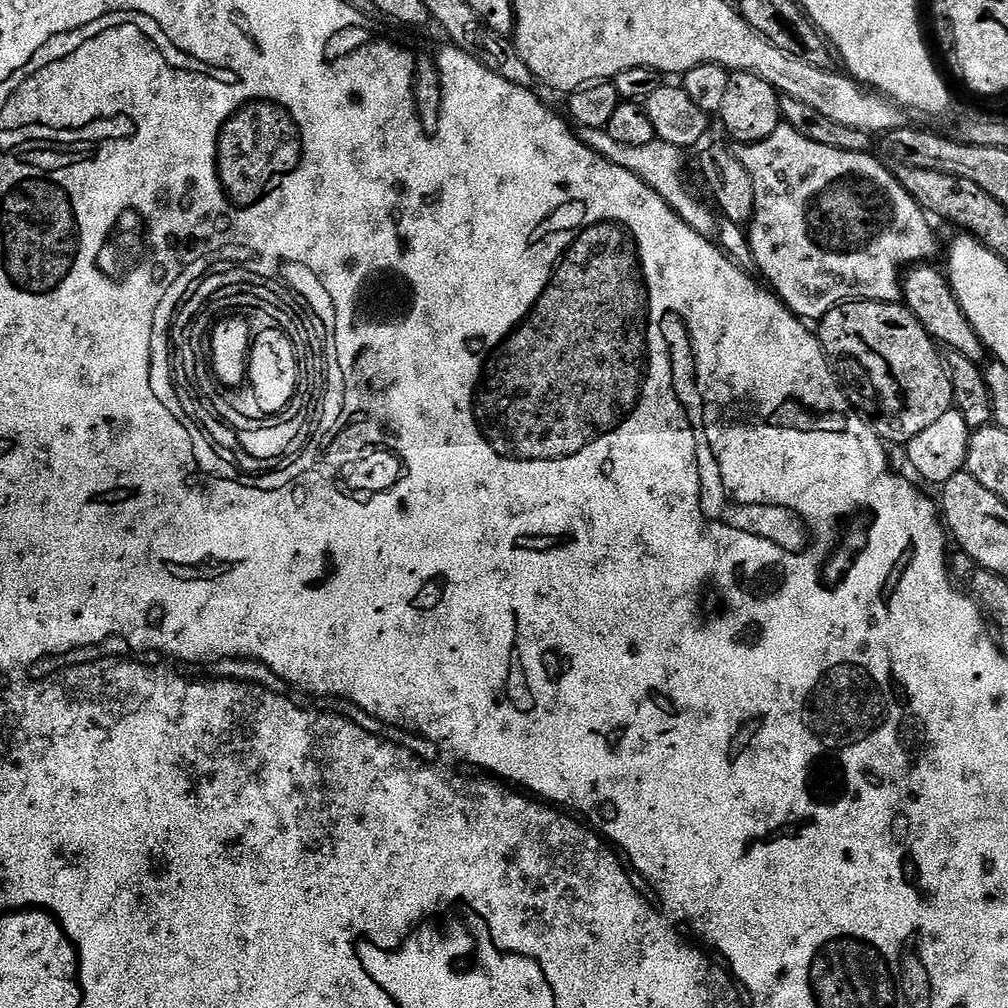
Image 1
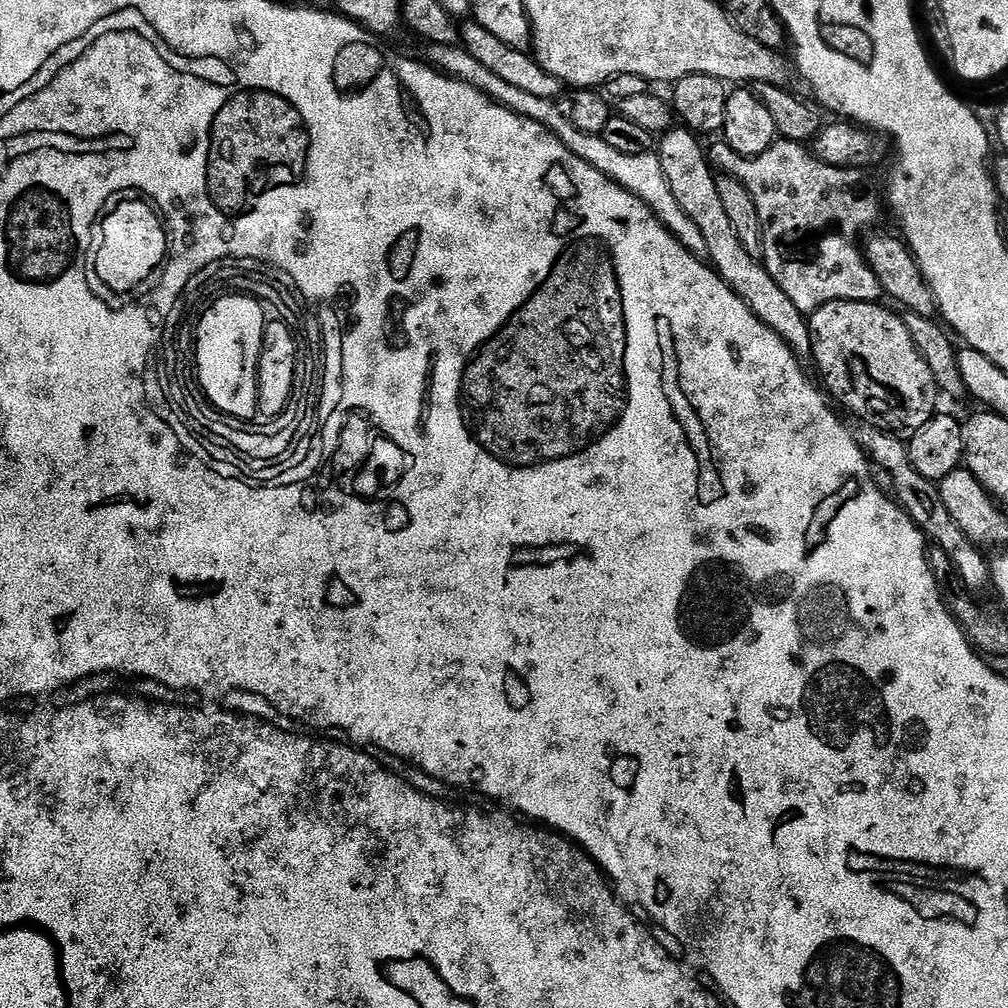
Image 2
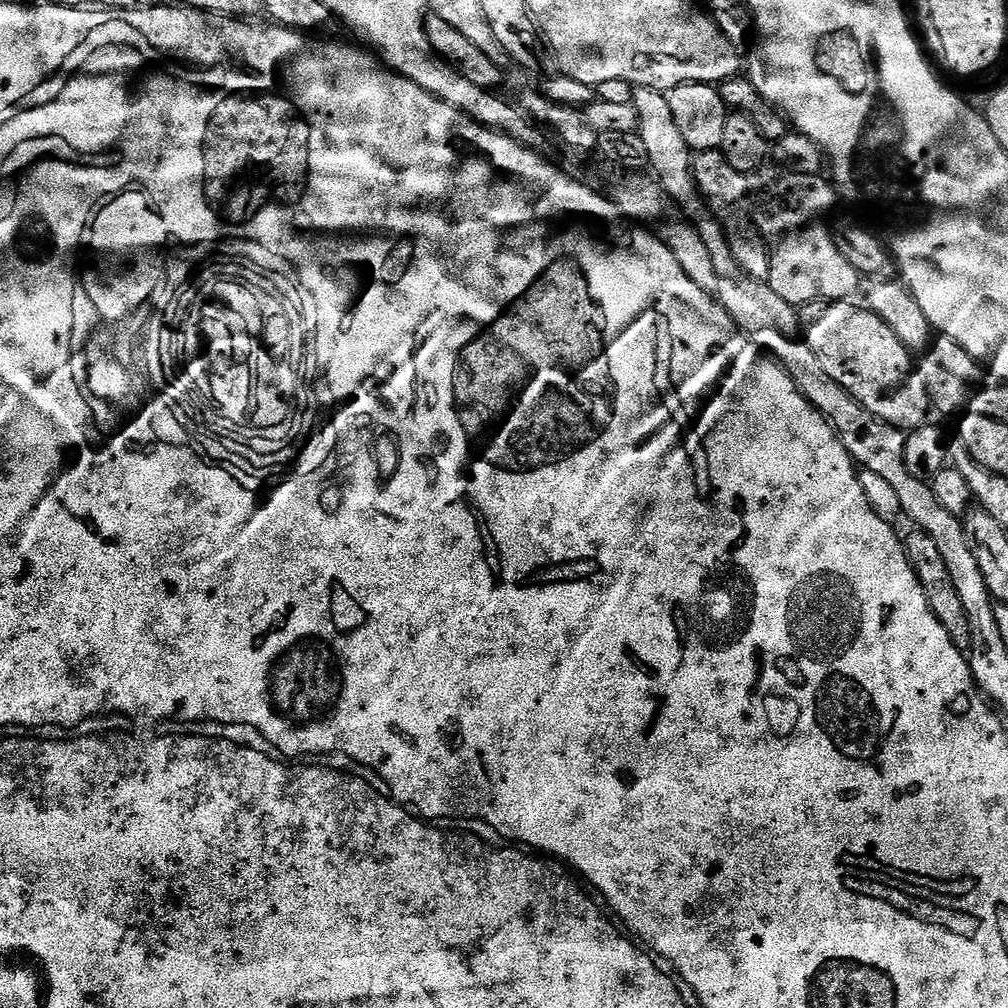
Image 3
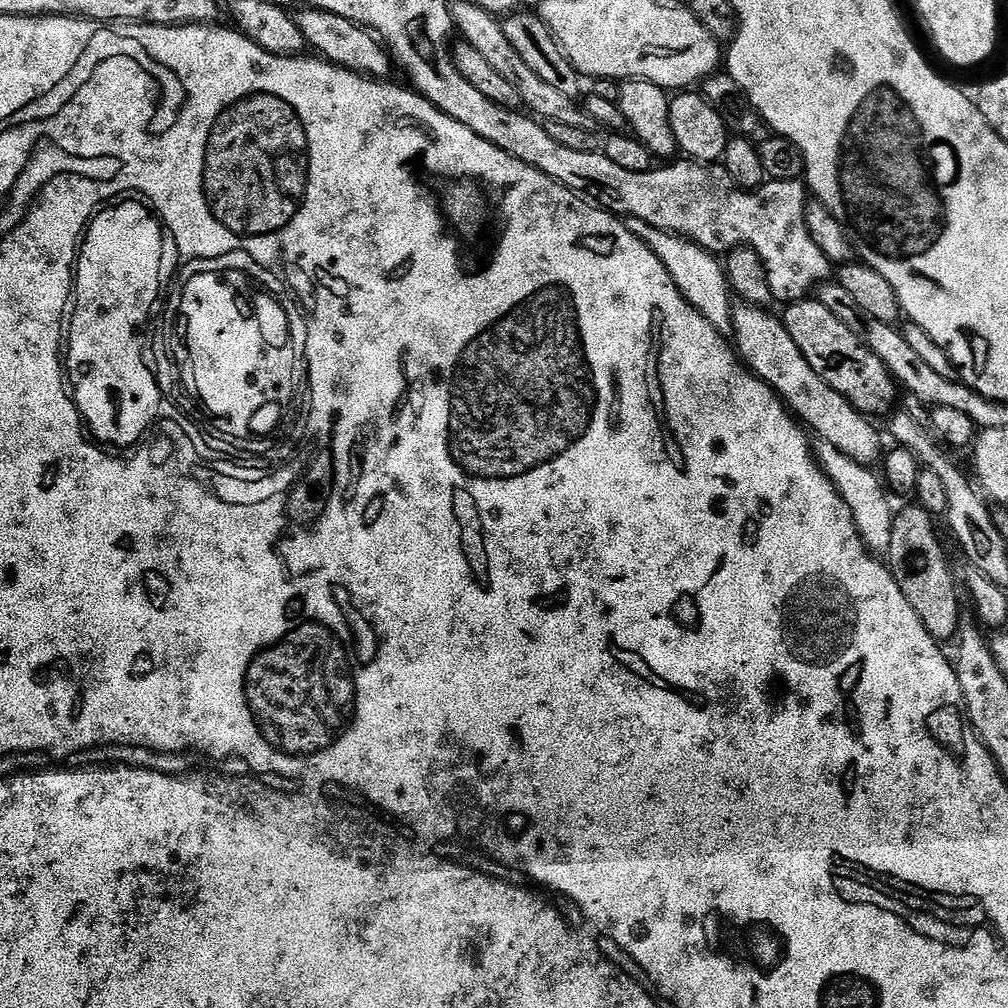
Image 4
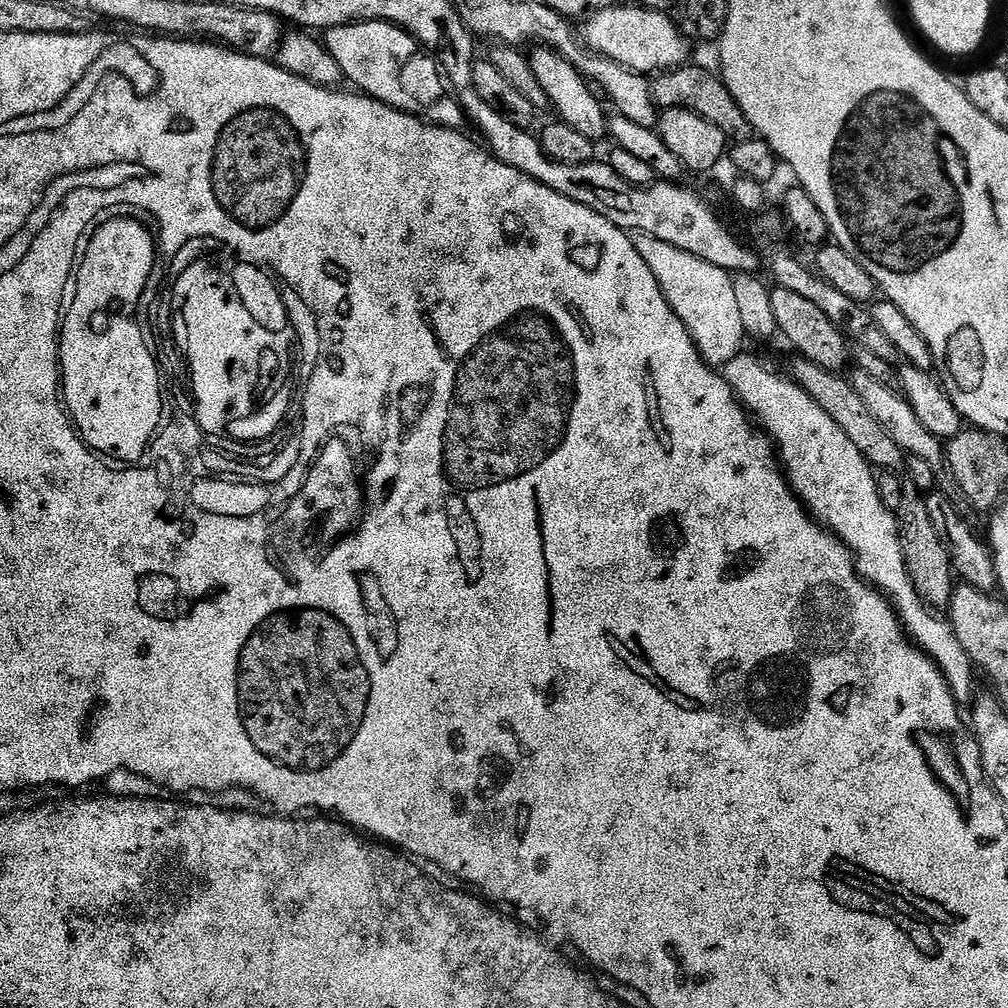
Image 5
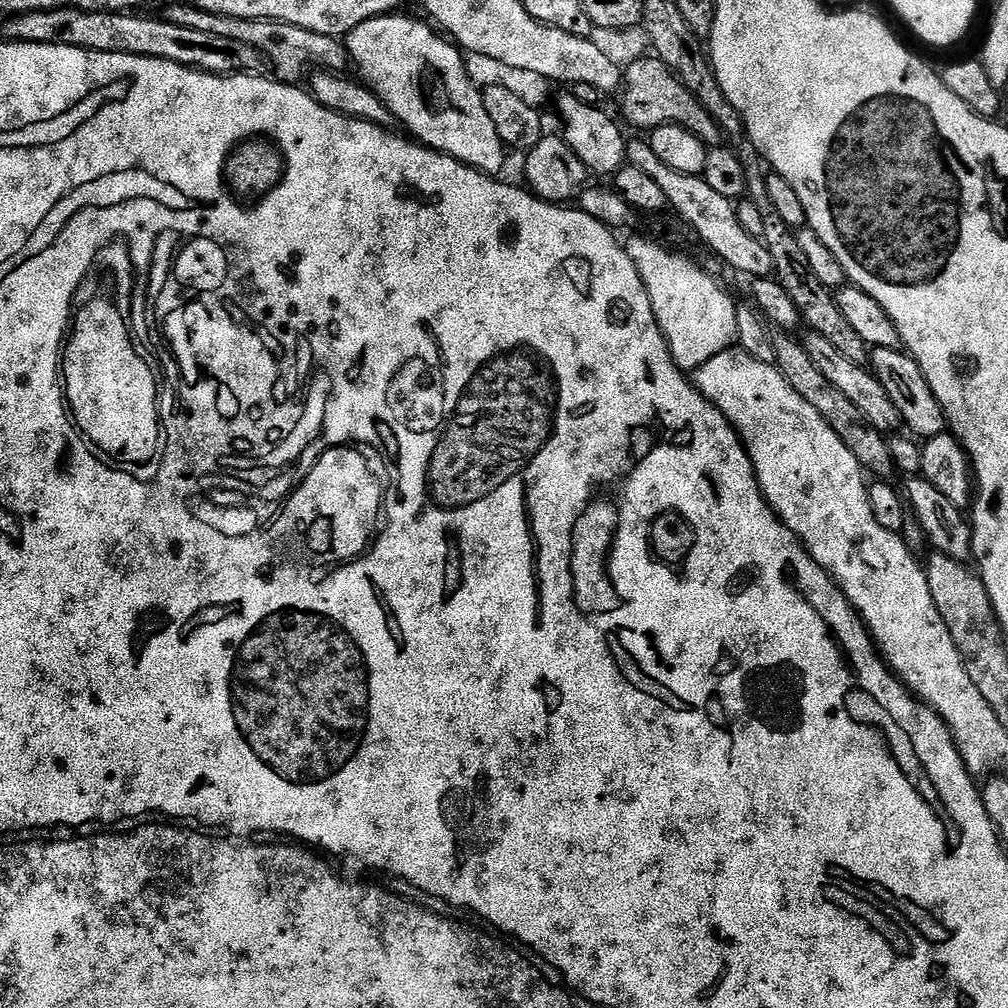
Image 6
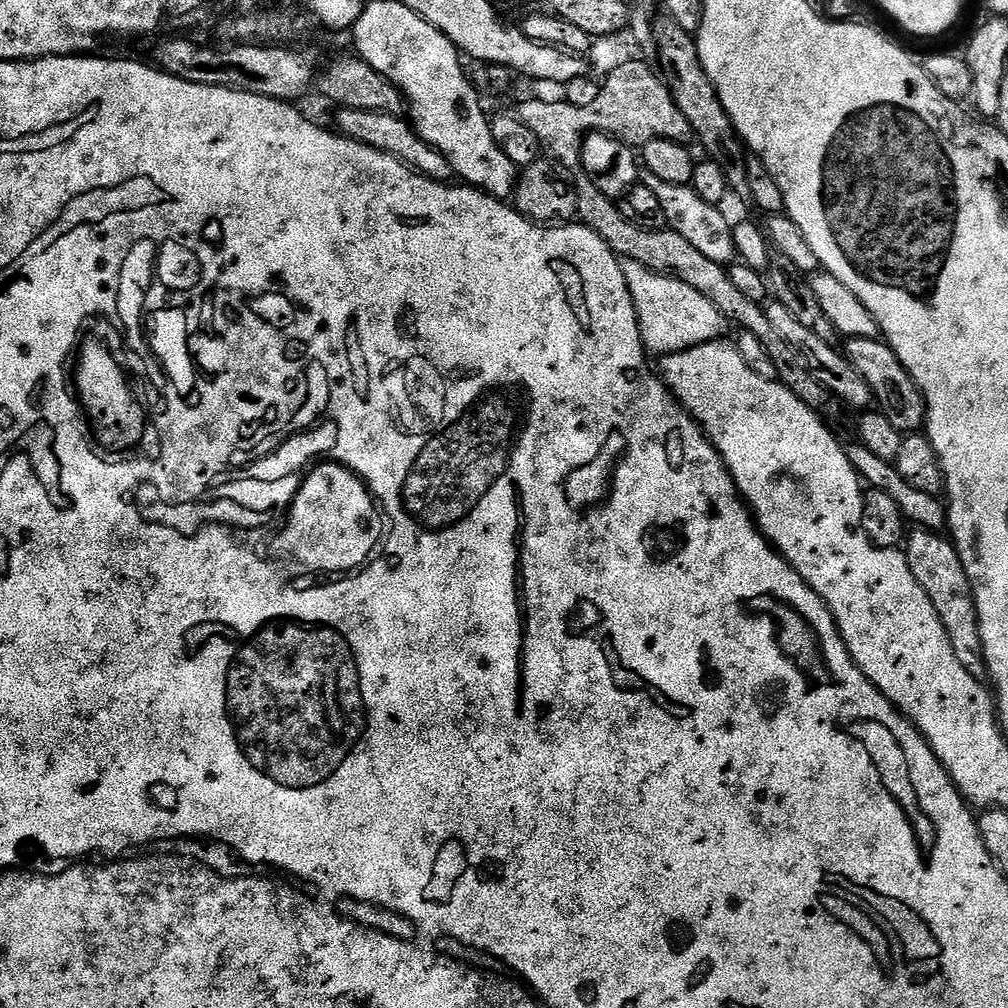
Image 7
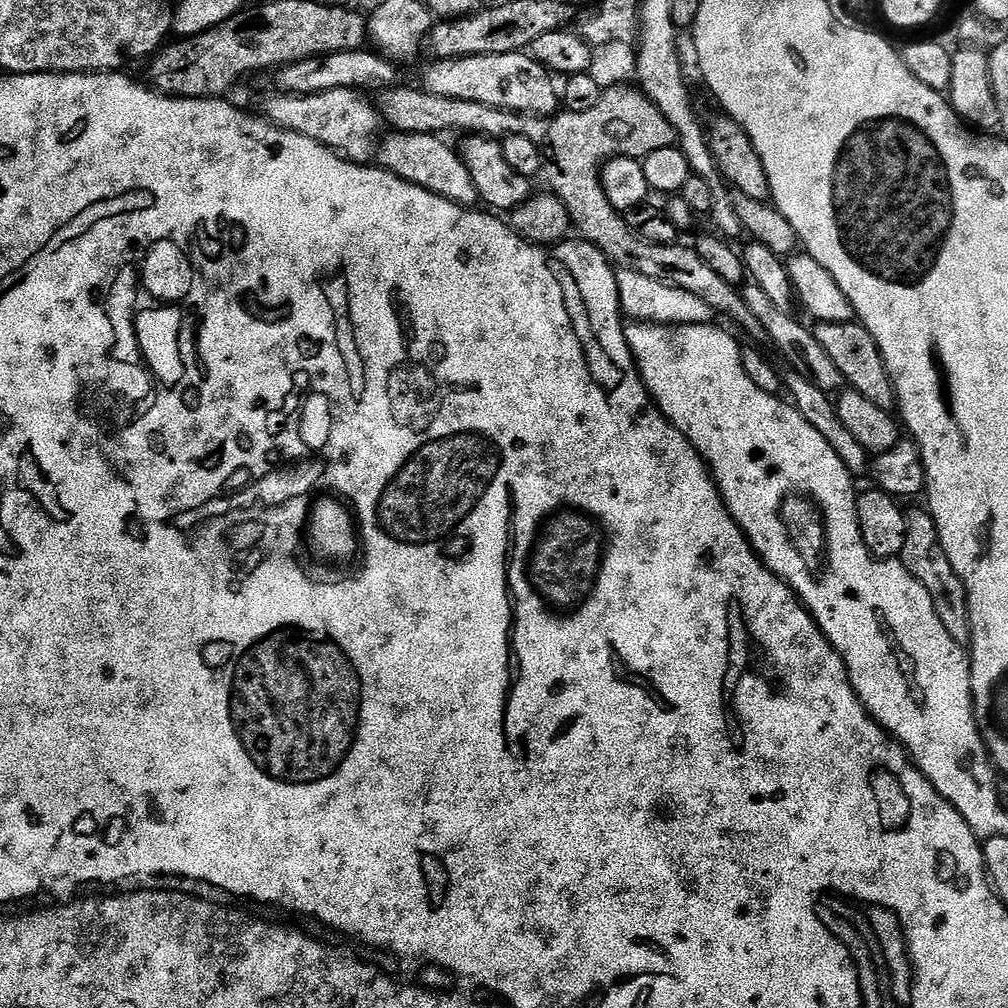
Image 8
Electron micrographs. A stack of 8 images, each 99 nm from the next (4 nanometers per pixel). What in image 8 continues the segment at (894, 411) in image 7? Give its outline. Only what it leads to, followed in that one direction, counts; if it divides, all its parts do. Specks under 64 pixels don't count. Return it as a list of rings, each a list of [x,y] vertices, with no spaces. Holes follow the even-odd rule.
[[[855,319],[850,322],[817,323],[814,331],[818,338],[818,346],[822,346],[822,350],[826,350],[826,354],[830,354],[830,359],[833,360],[834,366],[838,366],[845,385],[851,391],[870,398],[870,402],[874,402],[874,406],[882,406],[889,410],[897,407],[896,387],[892,385],[886,362],[874,342],[874,338],[865,330],[863,324]]]

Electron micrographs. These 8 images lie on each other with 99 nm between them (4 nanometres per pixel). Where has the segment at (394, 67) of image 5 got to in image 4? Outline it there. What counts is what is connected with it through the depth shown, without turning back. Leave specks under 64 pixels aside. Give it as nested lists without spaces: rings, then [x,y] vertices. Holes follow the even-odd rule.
[[[317,8],[297,11],[294,19],[298,30],[302,30],[305,45],[317,57],[329,60],[331,64],[336,64],[339,68],[348,68],[351,72],[373,78],[387,77],[387,72],[394,68],[394,61],[388,49],[369,29],[359,27],[338,14],[330,14],[326,10]]]

